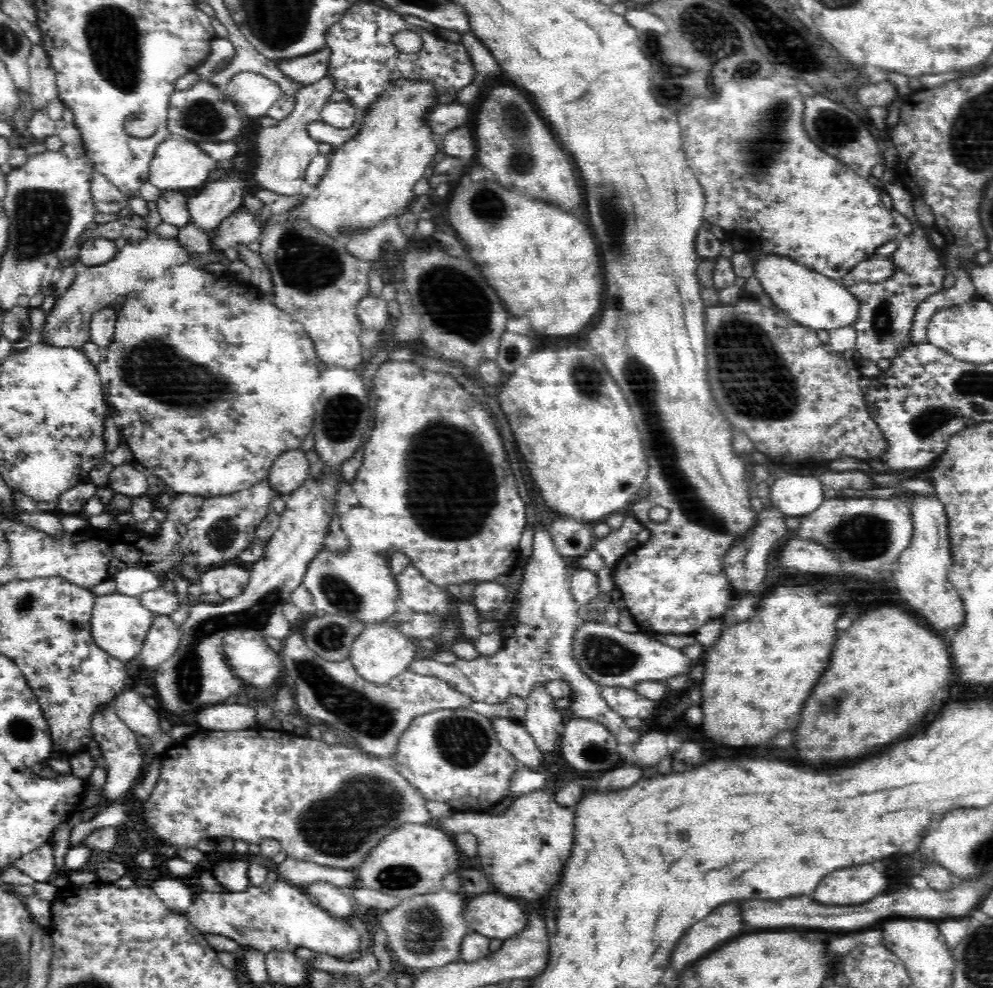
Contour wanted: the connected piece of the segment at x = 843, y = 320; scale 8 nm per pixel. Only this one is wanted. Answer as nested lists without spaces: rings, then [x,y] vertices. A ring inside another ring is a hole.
[[[758,255],[758,257],[762,257],[762,262],[759,262],[759,260],[758,260],[758,268],[755,270],[755,276],[759,278],[759,281],[761,282],[761,285],[763,286],[764,290],[770,295],[770,298],[773,300],[773,303],[776,304],[778,307],[783,308],[786,312],[789,312],[797,320],[798,323],[803,324],[803,326],[812,328],[813,330],[816,330],[816,331],[826,330],[828,332],[840,330],[840,328],[854,328],[856,326],[855,324],[858,323],[859,316],[861,315],[861,312],[862,312],[862,304],[861,304],[860,300],[858,300],[858,298],[856,298],[856,296],[854,296],[854,294],[852,294],[849,291],[848,286],[846,286],[844,284],[842,285],[842,284],[838,283],[836,280],[828,278],[827,276],[821,275],[820,273],[810,271],[805,266],[802,266],[798,263],[794,263],[790,259],[777,258],[776,256],[772,256],[772,255],[768,255],[767,258],[763,258],[763,256],[759,256],[759,255]]]

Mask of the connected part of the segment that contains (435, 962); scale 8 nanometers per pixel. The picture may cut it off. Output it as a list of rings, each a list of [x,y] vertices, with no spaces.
[[[444,890],[434,895],[404,899],[393,911],[377,913],[376,926],[386,933],[387,946],[395,962],[405,970],[437,969],[462,960],[463,940],[469,933],[464,908],[462,894]]]

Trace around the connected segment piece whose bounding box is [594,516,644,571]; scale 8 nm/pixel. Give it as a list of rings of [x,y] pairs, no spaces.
[[[628,516],[623,524],[604,540],[594,543],[594,548],[602,556],[605,567],[614,571],[617,564],[628,555],[634,545],[638,534],[644,529],[640,521],[635,517]]]

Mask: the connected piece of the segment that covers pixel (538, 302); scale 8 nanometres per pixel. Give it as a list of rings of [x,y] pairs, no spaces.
[[[468,174],[462,177],[450,196],[446,228],[455,232],[463,247],[469,250],[468,258],[474,264],[484,266],[480,270],[486,282],[504,302],[506,310],[518,318],[526,316],[532,322],[530,328],[542,336],[562,340],[580,336],[586,330],[586,324],[590,326],[596,322],[598,314],[602,312],[604,278],[600,272],[602,266],[592,234],[584,224],[578,224],[574,216],[564,216],[564,212],[556,212],[556,208],[546,207],[544,203],[536,202],[536,199],[524,200],[524,196],[506,192],[494,181],[475,184],[469,180]]]

